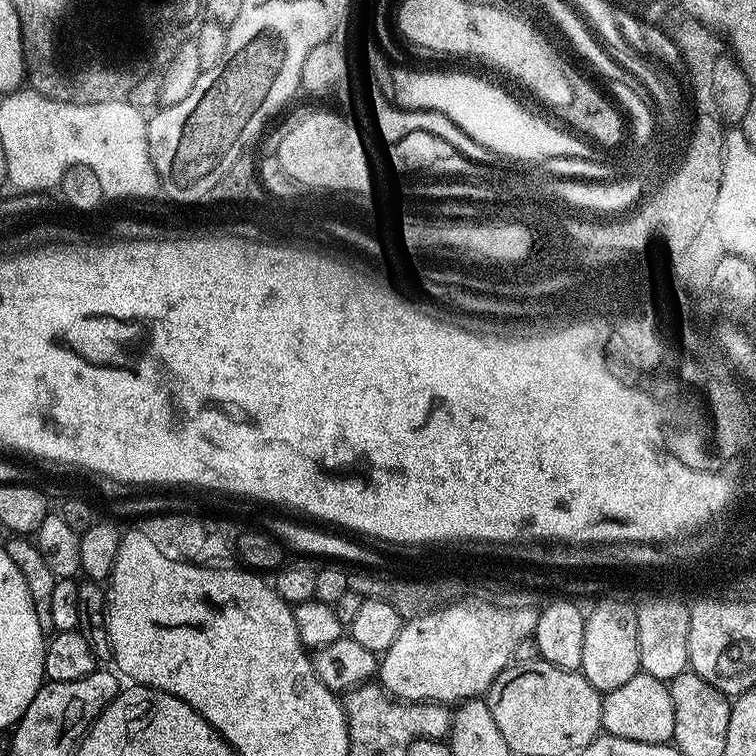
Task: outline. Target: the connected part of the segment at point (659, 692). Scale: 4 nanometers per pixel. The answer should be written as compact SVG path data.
M639 675L618 686L618 690L603 693L604 705L600 719L603 731L610 736L647 744L667 744L674 734L674 702L665 681Z

